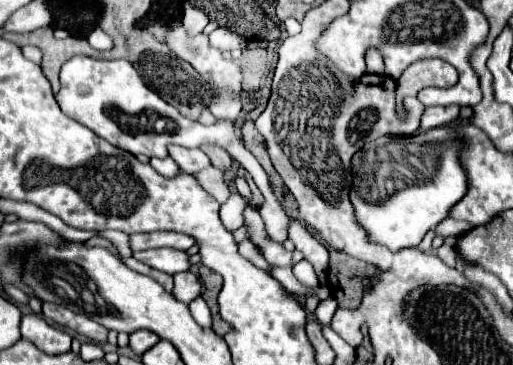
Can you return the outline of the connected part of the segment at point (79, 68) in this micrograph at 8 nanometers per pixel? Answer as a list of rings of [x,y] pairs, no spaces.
[[[85,55],[71,57],[61,67],[61,89],[55,95],[55,99],[61,107],[61,111],[65,115],[69,115],[73,121],[89,127],[95,135],[103,137],[105,141],[109,141],[133,155],[143,153],[147,157],[167,157],[169,145],[181,145],[187,149],[201,147],[205,143],[221,145],[233,159],[237,159],[249,171],[255,185],[259,187],[259,191],[265,199],[263,205],[259,207],[259,213],[265,219],[269,239],[273,239],[277,243],[283,243],[287,239],[289,217],[283,211],[277,197],[273,195],[273,189],[269,185],[269,175],[235,135],[233,123],[217,121],[211,127],[203,127],[201,123],[183,117],[175,107],[171,107],[157,93],[153,93],[143,83],[137,69],[125,59],[109,61],[109,59],[93,59],[93,57],[85,57]]]

